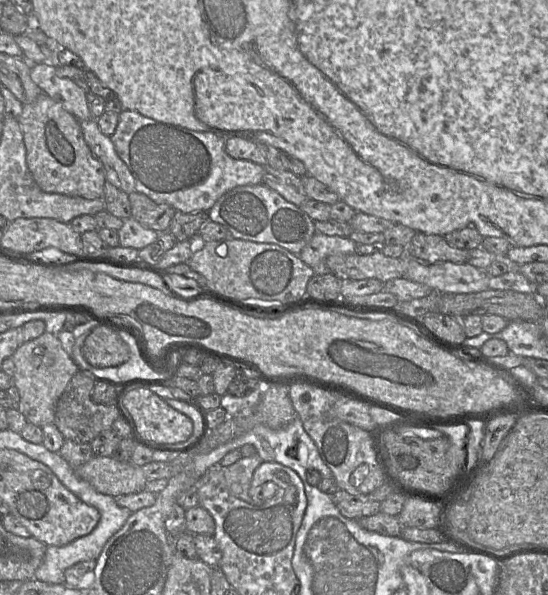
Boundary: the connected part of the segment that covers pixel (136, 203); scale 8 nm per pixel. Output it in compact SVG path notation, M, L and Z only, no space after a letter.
M143 193L129 194L132 218L148 229L158 233L168 231L175 213L174 208L166 204L157 204Z

